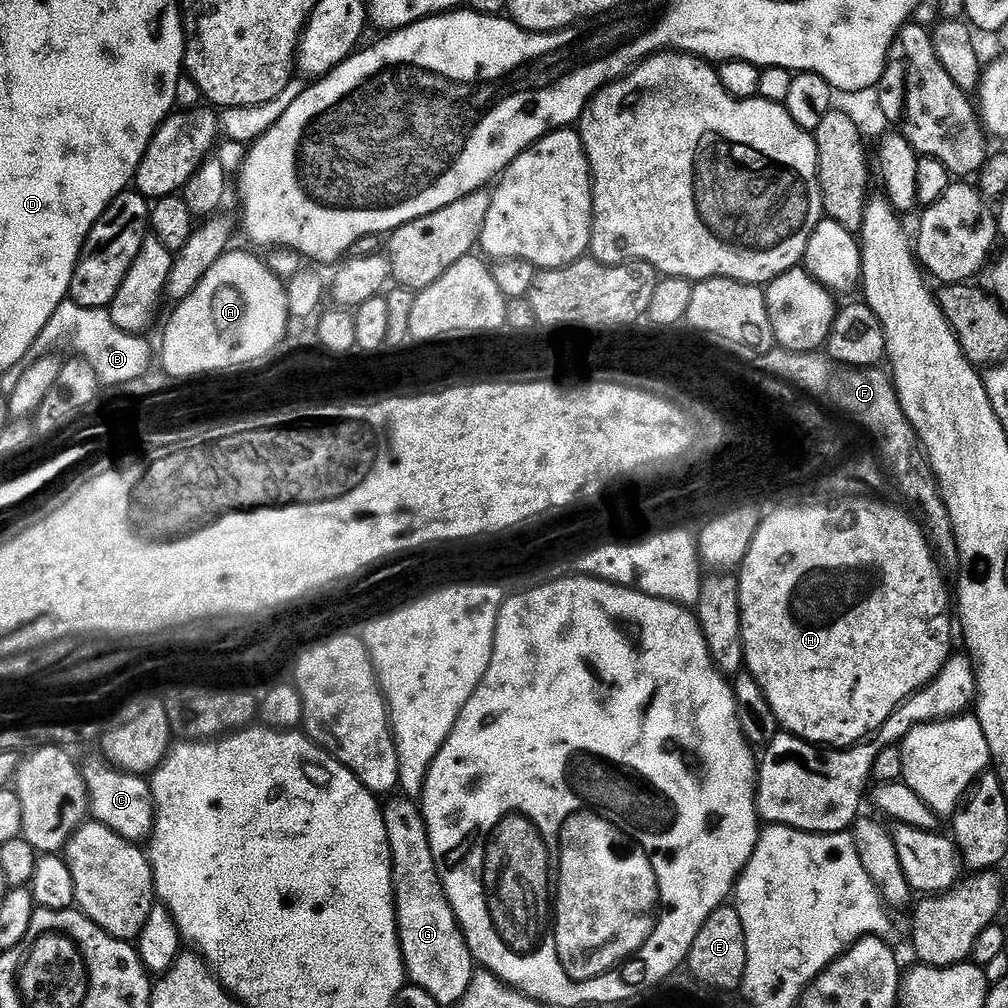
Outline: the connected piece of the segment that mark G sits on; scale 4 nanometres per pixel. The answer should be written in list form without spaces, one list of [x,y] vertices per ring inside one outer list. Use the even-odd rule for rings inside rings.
[[[392,804],[383,809],[388,835],[388,854],[392,861],[392,898],[396,910],[396,939],[404,957],[407,979],[421,988],[438,1006],[459,1005],[474,975],[474,961],[456,918],[444,897],[436,867],[428,853],[428,841],[419,807]]]

